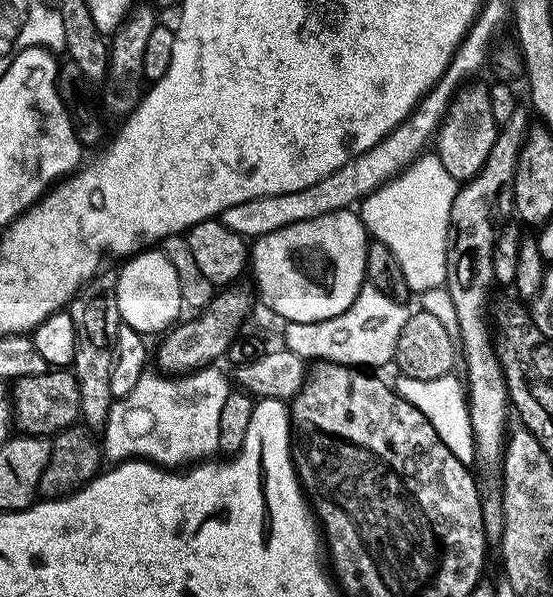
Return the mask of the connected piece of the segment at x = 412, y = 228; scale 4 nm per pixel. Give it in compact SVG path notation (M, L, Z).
M425 155L359 206L369 234L394 251L413 294L423 295L447 286L452 208L457 192L458 183L442 167L442 159Z

